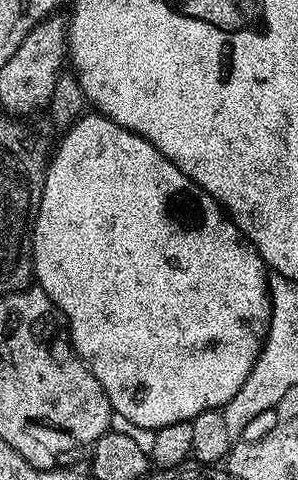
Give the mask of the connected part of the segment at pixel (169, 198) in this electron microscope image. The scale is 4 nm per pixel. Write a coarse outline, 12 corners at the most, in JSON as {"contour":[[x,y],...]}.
{"contour":[[87,112],[37,288],[118,413],[221,410],[268,266],[148,139]]}

